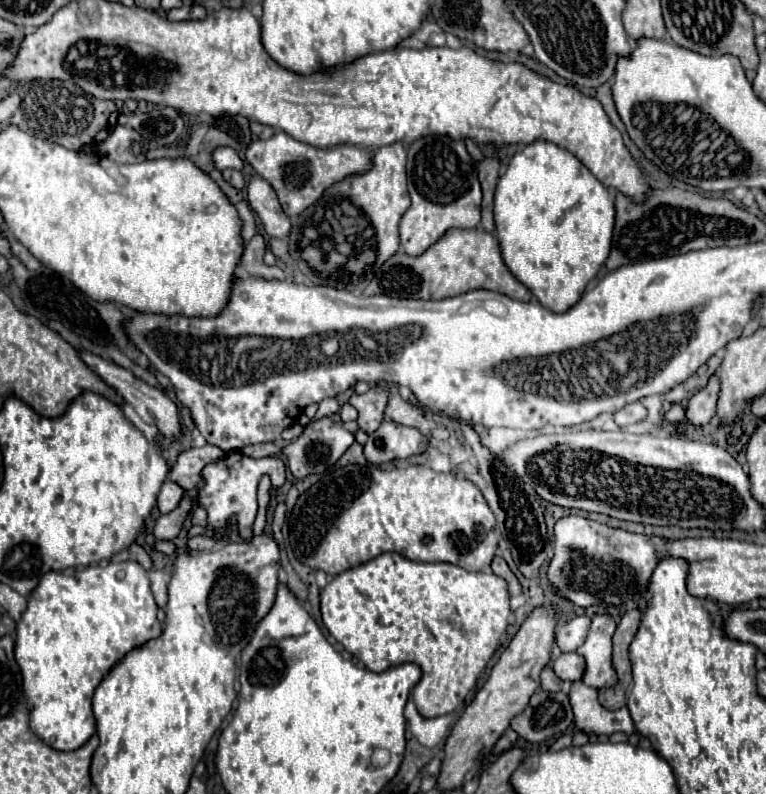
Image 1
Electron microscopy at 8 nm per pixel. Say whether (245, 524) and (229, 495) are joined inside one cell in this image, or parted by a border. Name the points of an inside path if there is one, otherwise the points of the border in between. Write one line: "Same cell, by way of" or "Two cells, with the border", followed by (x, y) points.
Same cell, by way of (245, 508), (237, 490)

